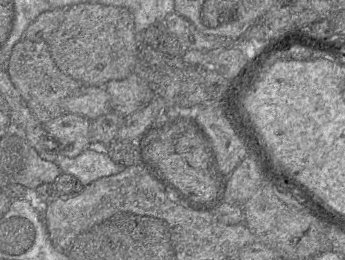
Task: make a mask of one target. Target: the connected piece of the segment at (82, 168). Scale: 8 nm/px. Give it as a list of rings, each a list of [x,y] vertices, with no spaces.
[[[90,146],[75,158],[59,155],[56,164],[62,173],[76,177],[85,187],[102,177],[117,174],[123,168],[116,164],[103,148]]]

